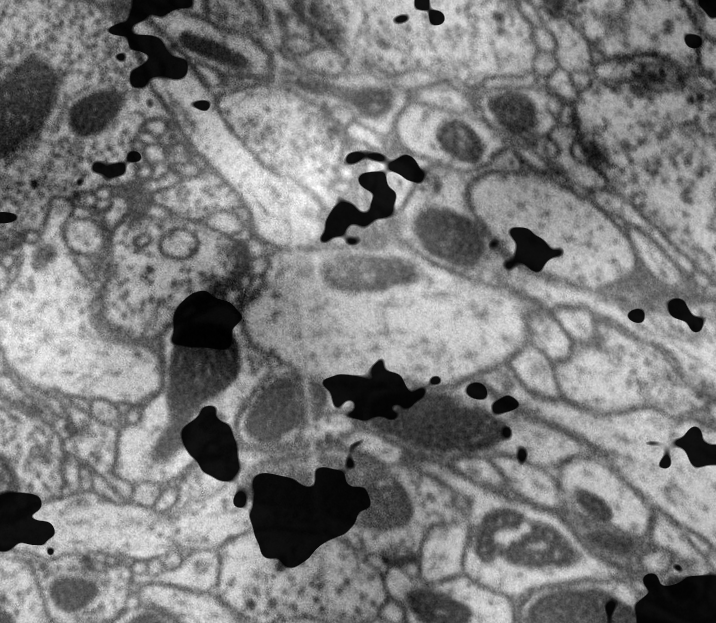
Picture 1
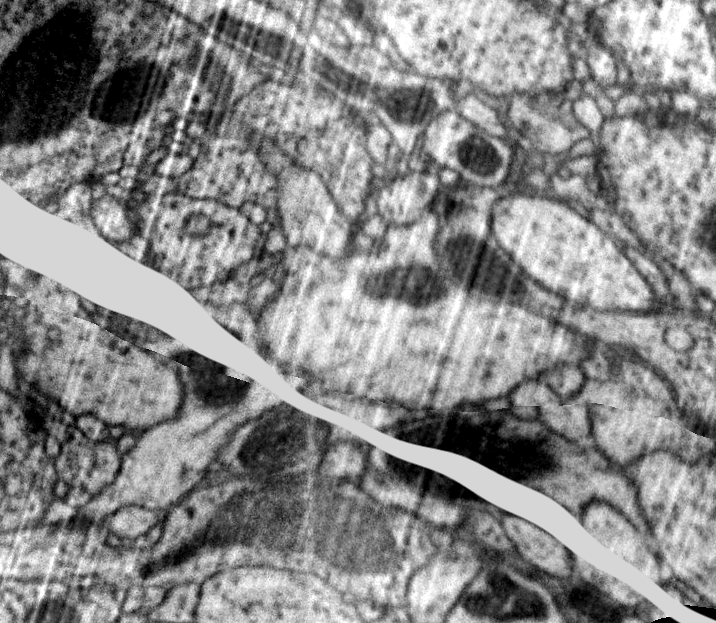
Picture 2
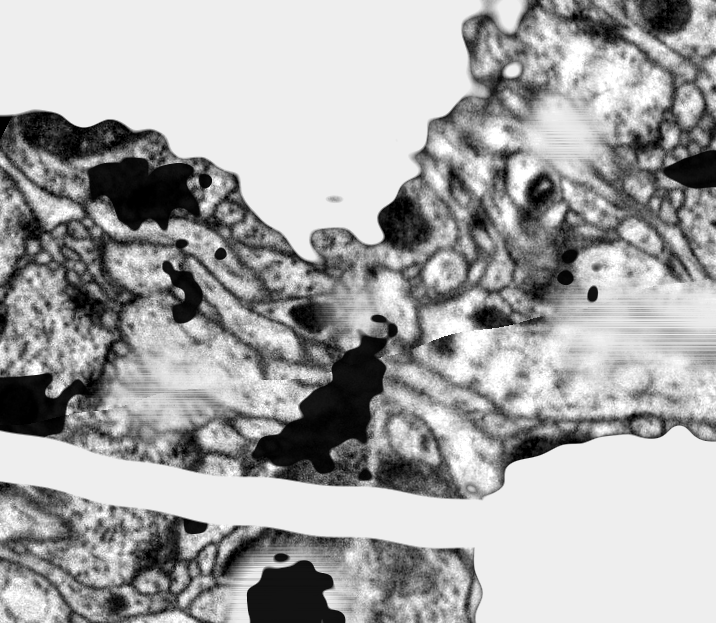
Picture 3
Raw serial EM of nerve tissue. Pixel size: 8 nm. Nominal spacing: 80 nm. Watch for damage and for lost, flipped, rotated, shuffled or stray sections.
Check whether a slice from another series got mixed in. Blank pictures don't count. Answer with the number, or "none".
none

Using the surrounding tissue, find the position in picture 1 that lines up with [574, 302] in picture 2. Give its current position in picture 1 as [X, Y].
[569, 276]

